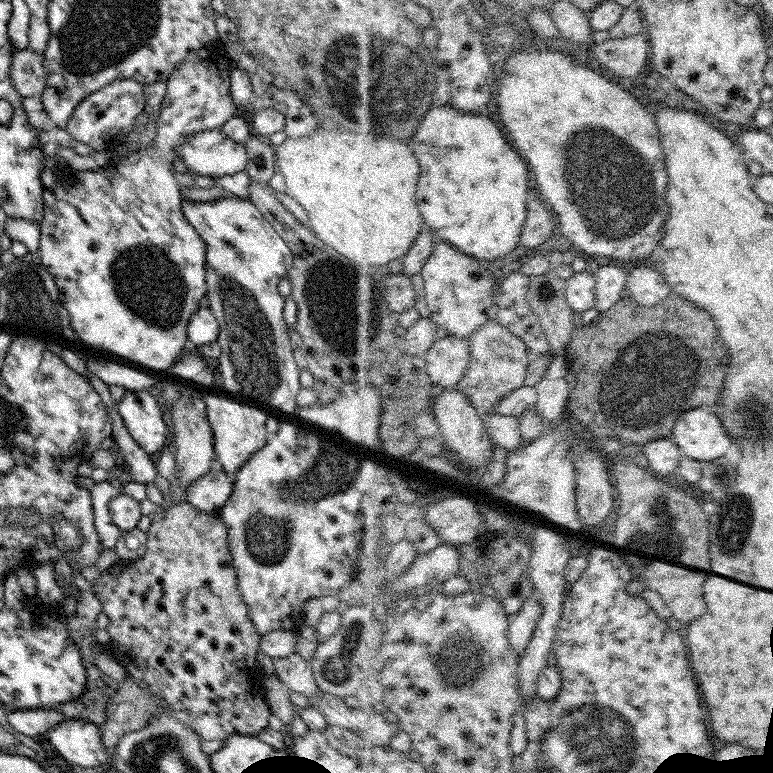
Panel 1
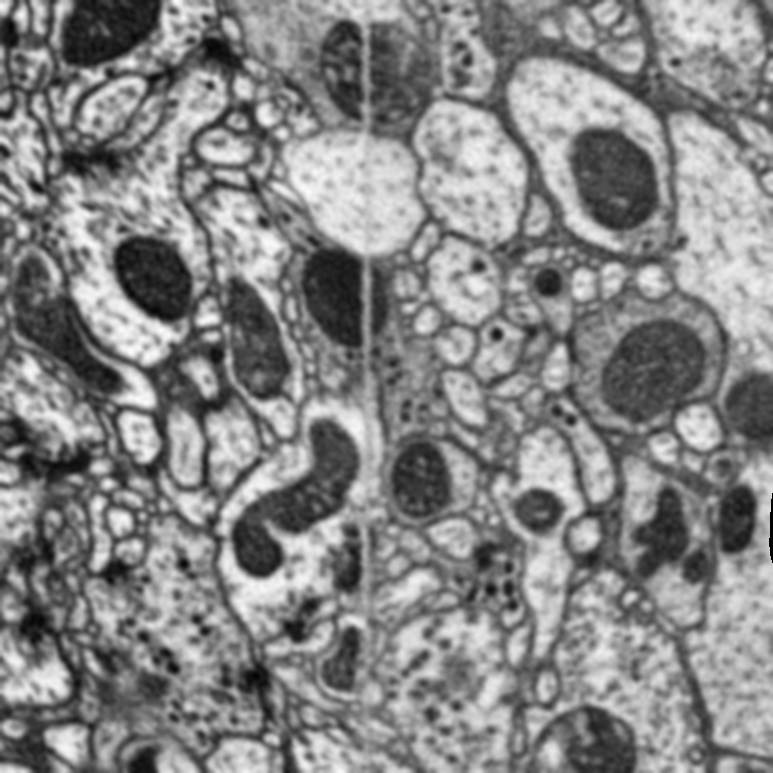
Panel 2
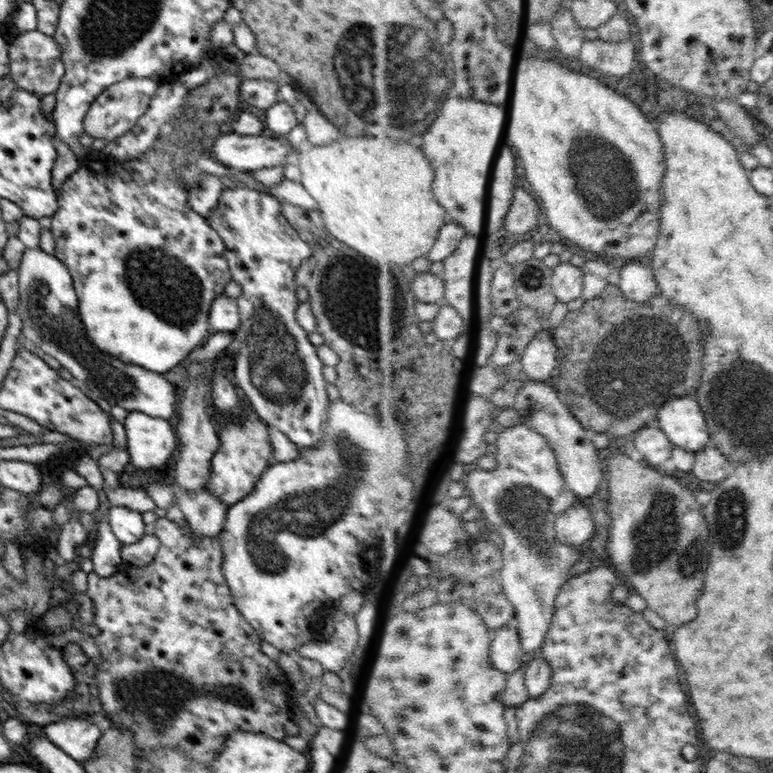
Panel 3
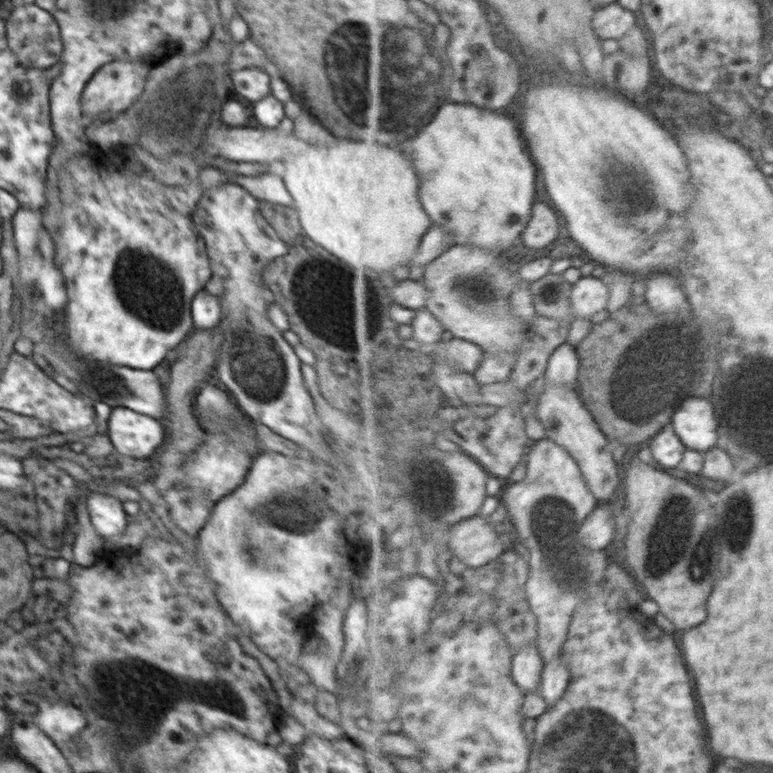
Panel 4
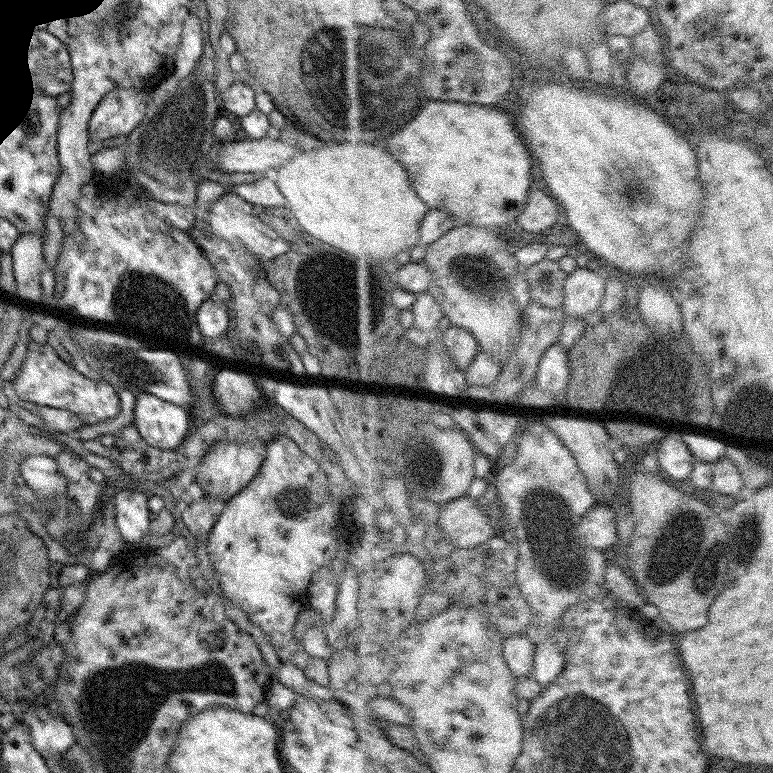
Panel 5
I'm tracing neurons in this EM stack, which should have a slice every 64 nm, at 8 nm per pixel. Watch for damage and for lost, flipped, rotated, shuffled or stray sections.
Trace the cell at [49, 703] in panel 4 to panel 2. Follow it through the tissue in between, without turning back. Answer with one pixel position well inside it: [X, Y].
[71, 740]

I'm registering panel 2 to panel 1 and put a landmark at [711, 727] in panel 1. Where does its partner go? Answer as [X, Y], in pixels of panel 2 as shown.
[709, 733]

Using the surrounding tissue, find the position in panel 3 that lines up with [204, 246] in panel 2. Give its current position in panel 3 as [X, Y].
[218, 249]

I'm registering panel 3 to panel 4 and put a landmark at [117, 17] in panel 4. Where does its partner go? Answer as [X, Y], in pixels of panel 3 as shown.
[122, 39]

